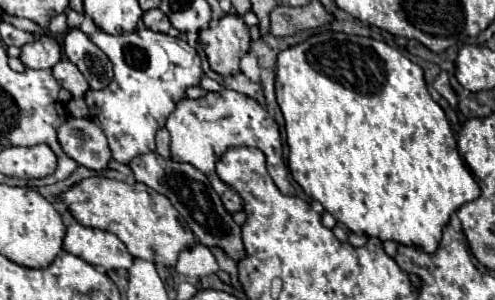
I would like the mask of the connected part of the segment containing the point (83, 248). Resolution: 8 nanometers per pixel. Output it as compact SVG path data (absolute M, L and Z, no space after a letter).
M64 211L62 219L66 225L64 251L68 251L92 265L100 265L106 271L128 269L130 263L134 261L134 257L128 253L126 245L114 233L84 227L68 211Z

